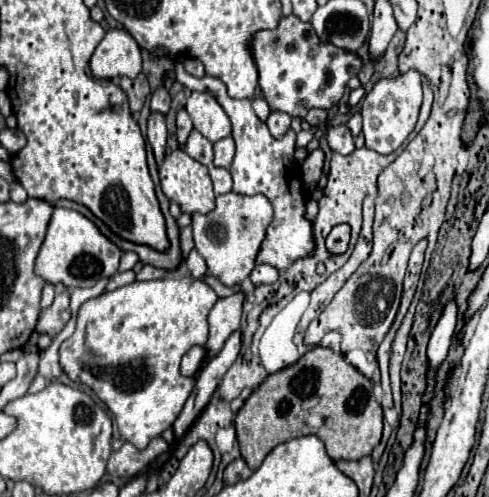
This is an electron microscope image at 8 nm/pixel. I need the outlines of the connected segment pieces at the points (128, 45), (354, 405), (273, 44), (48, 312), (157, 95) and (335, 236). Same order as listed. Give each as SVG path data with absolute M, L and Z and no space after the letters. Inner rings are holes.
M113 28L95 48L89 66L95 78L137 78L141 74L141 48L125 28Z
M315 346L295 364L269 374L259 388L253 390L243 408L237 412L235 430L241 456L251 470L257 470L275 446L303 434L319 436L325 442L331 460L351 462L369 456L381 442L383 412L369 378L349 364L343 354L335 354L331 348ZM311 412L317 412L327 420L319 428L309 428L305 418Z
M295 14L283 16L273 30L259 30L251 36L249 42L251 56L255 60L257 72L259 72L259 86L263 90L263 98L267 100L271 112L287 112L293 118L305 118L311 108L333 108L343 98L347 82L357 76L363 68L363 58L351 50L337 48L331 42L325 42L317 36L313 26L309 22L299 20Z
M57 284L55 286L55 300L49 308L41 310L37 326L41 332L51 332L51 334L55 332L53 336L57 336L57 332L61 332L69 320L71 320L69 288L63 284Z
M161 86L153 92L151 96L151 112L159 112L159 114L167 114L169 112L169 106L171 106L171 96L169 92Z
M337 224L329 236L325 238L325 246L331 254L339 256L339 254L345 254L347 252L347 246L349 246L349 238L351 238L351 226L349 224Z

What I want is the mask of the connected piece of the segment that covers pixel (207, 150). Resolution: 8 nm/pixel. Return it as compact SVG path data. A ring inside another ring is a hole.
M197 130L191 132L187 144L185 144L185 152L195 158L197 162L201 162L203 166L211 166L213 164L213 144Z

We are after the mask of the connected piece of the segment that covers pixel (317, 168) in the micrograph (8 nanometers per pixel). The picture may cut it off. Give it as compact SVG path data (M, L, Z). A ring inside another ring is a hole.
M317 148L317 150L313 150L313 152L305 158L305 162L303 162L303 166L301 166L301 170L303 170L303 188L305 188L307 192L311 192L311 190L317 186L317 180L321 178L323 158L325 158L323 150Z

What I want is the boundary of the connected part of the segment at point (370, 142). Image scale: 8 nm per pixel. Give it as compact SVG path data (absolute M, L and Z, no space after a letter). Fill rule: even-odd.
M409 70L397 78L381 78L371 92L365 94L363 98L363 136L365 136L365 146L369 150L375 150L379 154L391 154L395 152L407 136L413 132L419 116L423 100L423 90L421 90L421 74L417 70Z

